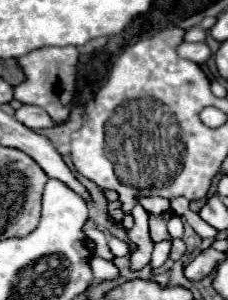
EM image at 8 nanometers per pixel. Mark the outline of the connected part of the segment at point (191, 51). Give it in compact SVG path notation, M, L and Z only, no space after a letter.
M182 41L176 51L178 51L180 57L190 59L194 63L206 63L208 57L212 55L210 47L206 43L186 43L186 41Z

